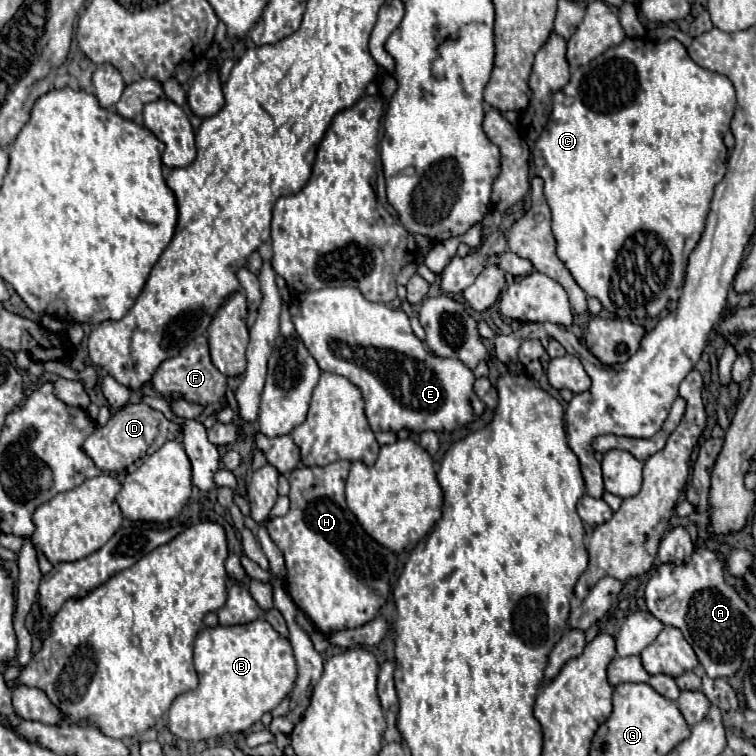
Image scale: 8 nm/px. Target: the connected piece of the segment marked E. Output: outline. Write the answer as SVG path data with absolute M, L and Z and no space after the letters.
M339 286L321 288L301 294L291 304L291 316L297 334L305 342L311 356L317 360L321 370L341 374L361 388L365 398L365 416L373 432L397 432L409 428L415 432L453 432L475 420L475 410L471 404L473 372L461 362L451 358L437 358L427 346L413 334L409 326L409 316L403 310L387 308L379 302L369 302L363 298L359 288Z

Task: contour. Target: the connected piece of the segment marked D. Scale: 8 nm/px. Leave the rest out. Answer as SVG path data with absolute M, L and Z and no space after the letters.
M125 404L117 410L105 426L97 426L95 432L83 442L83 452L93 460L93 464L105 474L121 472L129 468L135 460L151 456L157 448L161 448L167 440L175 440L181 436L181 428L169 422L161 412L149 408L147 404Z

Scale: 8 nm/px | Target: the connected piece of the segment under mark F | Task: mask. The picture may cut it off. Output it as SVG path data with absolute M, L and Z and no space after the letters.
M197 336L191 344L187 344L187 348L183 348L183 352L179 352L175 358L165 360L151 376L149 384L153 386L155 392L159 392L165 398L171 396L181 396L191 404L213 404L219 402L225 396L227 390L227 376L223 376L211 362L209 358L209 346L207 346L207 338L205 336Z

